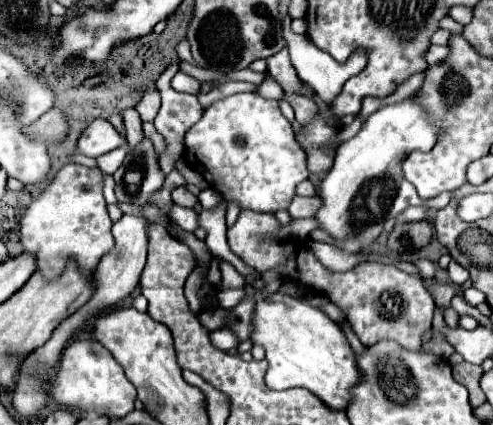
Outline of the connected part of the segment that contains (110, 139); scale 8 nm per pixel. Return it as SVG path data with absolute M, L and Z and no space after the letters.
M104 119L92 121L78 139L78 153L86 157L100 157L122 145L120 133Z

